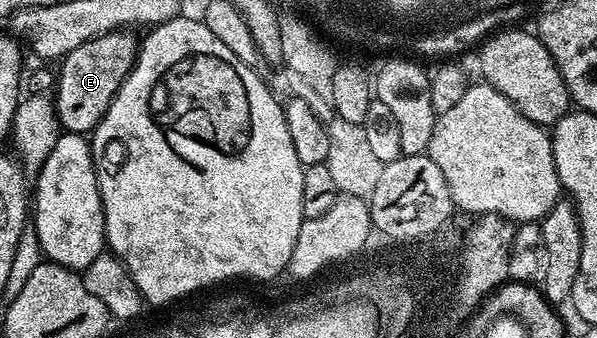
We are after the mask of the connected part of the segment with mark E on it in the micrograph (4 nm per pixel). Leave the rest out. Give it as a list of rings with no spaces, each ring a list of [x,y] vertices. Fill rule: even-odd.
[[[118,30],[96,36],[83,42],[83,46],[75,46],[75,50],[68,52],[60,61],[61,73],[55,76],[55,103],[64,131],[89,134],[97,127],[119,86],[125,81],[125,75],[137,60],[139,40],[131,33],[129,30]]]

